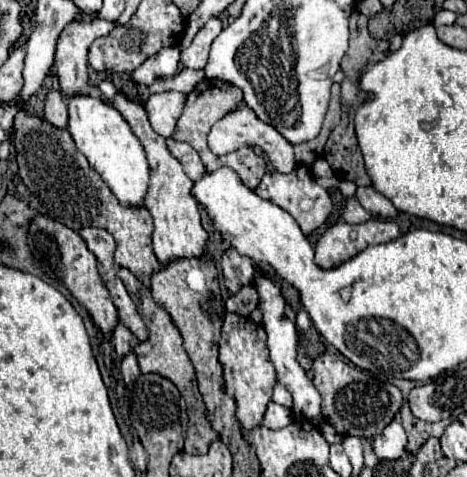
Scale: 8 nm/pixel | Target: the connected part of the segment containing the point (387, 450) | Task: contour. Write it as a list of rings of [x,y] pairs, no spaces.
[[[393,419],[381,435],[373,437],[373,449],[379,459],[399,459],[405,455],[407,435],[399,419]]]

